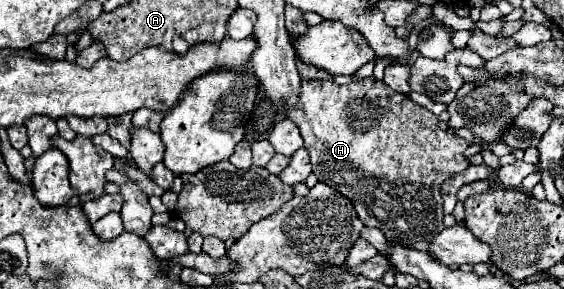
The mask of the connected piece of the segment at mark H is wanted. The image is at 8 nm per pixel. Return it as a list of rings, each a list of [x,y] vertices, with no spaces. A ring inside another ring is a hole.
[[[363,78],[347,86],[301,80],[299,94],[299,104],[293,108],[285,106],[285,116],[299,126],[305,150],[311,158],[313,174],[319,182],[341,192],[353,204],[359,220],[365,226],[379,228],[389,242],[415,250],[427,250],[431,240],[445,228],[443,200],[439,194],[441,184],[445,178],[455,176],[469,166],[463,152],[471,146],[471,142],[441,130],[439,118],[433,112],[375,78]]]

